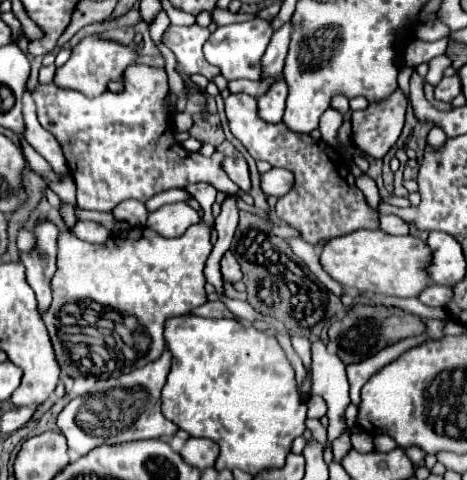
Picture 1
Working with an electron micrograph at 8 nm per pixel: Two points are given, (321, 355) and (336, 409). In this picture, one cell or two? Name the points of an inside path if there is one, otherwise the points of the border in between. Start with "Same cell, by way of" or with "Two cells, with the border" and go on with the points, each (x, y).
Same cell, by way of (331, 382)

